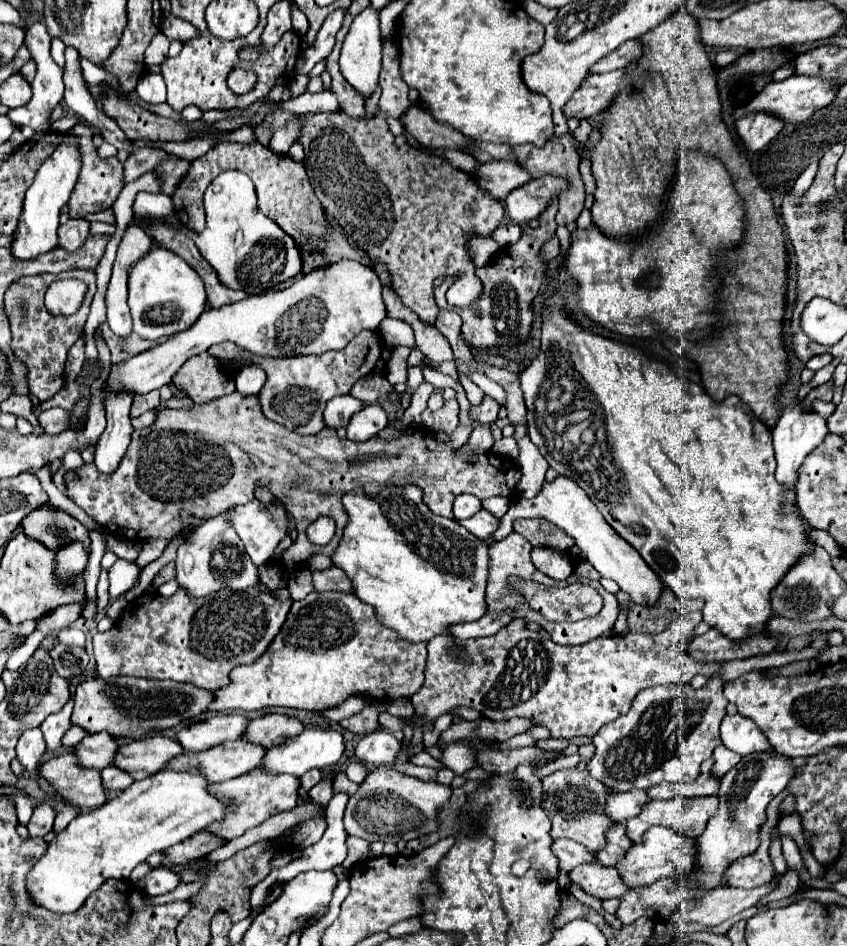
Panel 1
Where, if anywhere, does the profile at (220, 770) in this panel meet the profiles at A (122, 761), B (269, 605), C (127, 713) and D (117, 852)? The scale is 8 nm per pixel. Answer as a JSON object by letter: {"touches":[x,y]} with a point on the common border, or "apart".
{"A":{"touches":[174,757]},"B":"apart","C":"apart","D":{"touches":[189,770]}}

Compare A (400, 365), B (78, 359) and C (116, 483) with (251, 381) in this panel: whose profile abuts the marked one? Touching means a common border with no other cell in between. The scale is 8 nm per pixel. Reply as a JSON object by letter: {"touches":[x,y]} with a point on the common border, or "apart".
{"A":"apart","B":"apart","C":{"touches":[246,394]}}

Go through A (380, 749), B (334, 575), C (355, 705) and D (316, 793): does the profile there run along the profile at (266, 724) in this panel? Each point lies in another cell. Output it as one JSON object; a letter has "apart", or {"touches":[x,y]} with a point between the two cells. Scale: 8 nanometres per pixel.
{"A":"apart","B":"apart","C":"apart","D":"apart"}

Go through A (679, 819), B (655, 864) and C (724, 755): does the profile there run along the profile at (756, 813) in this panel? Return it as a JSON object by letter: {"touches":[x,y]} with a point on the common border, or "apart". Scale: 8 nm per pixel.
{"A":{"touches":[710,818]},"B":{"touches":[697,856]},"C":{"touches":[731,767]}}

